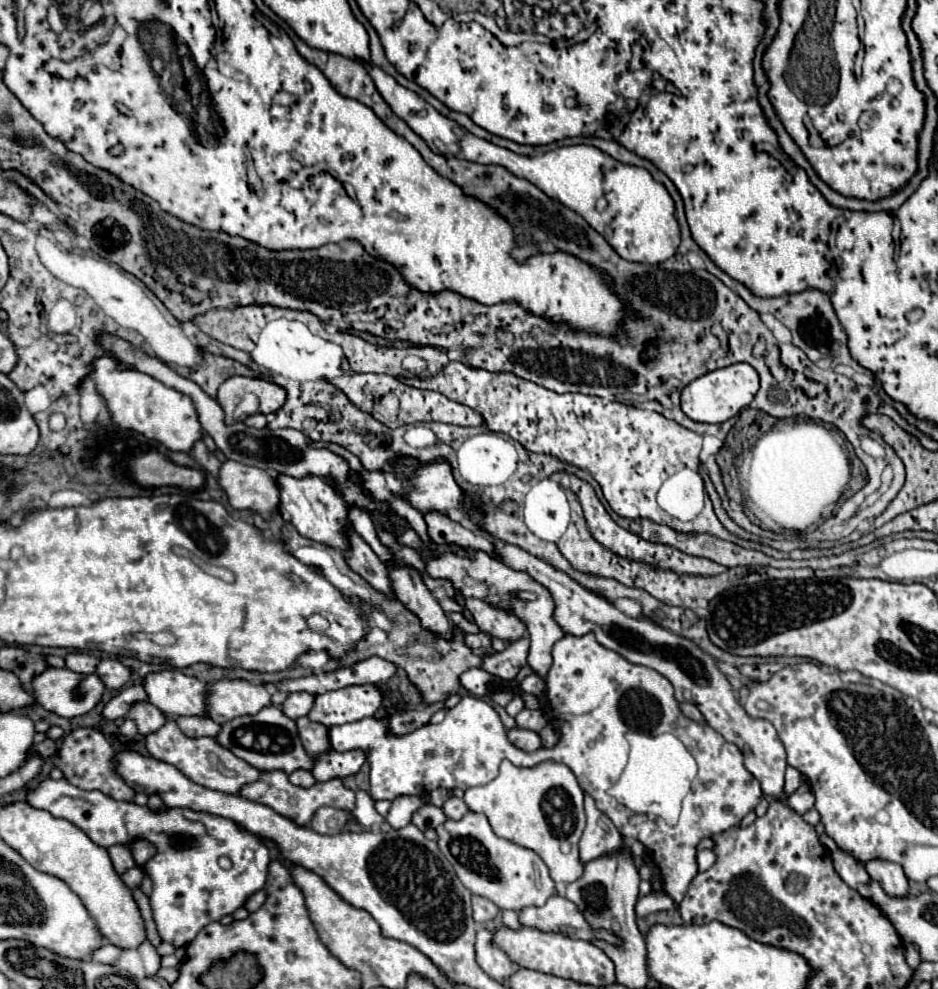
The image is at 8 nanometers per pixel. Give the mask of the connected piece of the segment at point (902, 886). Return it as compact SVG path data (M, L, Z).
M869 861L865 863L865 869L889 897L909 897L909 881L897 863Z

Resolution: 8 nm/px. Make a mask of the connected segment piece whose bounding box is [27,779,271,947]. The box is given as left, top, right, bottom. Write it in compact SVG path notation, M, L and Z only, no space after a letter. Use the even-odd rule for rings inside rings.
M63 779L41 781L35 789L27 791L27 803L71 821L101 847L129 843L133 839L151 841L157 847L157 855L143 867L153 881L149 903L161 939L175 947L185 947L205 925L243 907L255 891L263 889L267 879L271 863L269 849L253 833L239 829L235 821L219 815L193 809L151 813L147 807L111 801L111 797L103 797L99 791L83 791Z

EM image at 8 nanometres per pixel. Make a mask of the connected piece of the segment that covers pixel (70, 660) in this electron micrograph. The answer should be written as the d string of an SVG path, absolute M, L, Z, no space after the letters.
M69 653L65 657L65 667L81 675L95 673L95 665L97 665L97 659L89 653Z

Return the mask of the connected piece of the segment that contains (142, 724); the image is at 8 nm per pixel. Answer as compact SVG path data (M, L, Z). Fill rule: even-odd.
M137 701L137 703L133 703L131 709L129 709L129 713L127 713L127 717L137 723L137 729L139 729L141 735L153 733L165 721L165 715L159 709L155 709L155 705L151 705L149 701Z

